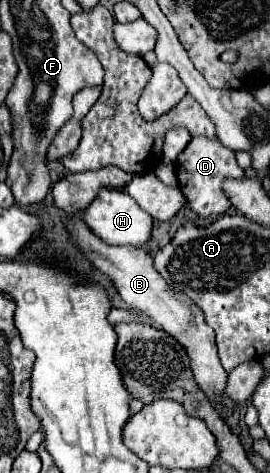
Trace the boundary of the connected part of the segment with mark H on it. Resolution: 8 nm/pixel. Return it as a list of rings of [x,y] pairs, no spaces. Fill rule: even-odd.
[[[103,188],[95,196],[95,200],[89,204],[89,208],[83,214],[87,226],[95,230],[99,238],[111,244],[131,244],[131,246],[143,246],[151,234],[151,216],[139,208],[139,204],[123,190],[111,190]]]

